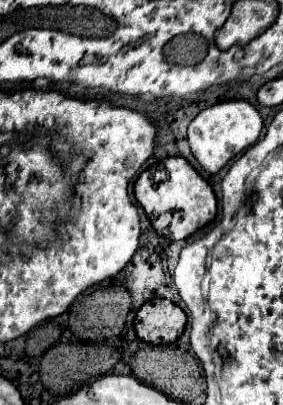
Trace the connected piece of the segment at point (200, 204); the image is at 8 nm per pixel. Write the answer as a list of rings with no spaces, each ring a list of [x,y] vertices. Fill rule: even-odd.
[[[166,157],[160,163],[146,169],[134,185],[134,197],[144,207],[156,233],[166,237],[168,241],[188,239],[198,229],[214,221],[218,211],[216,195],[212,187],[182,157]]]

